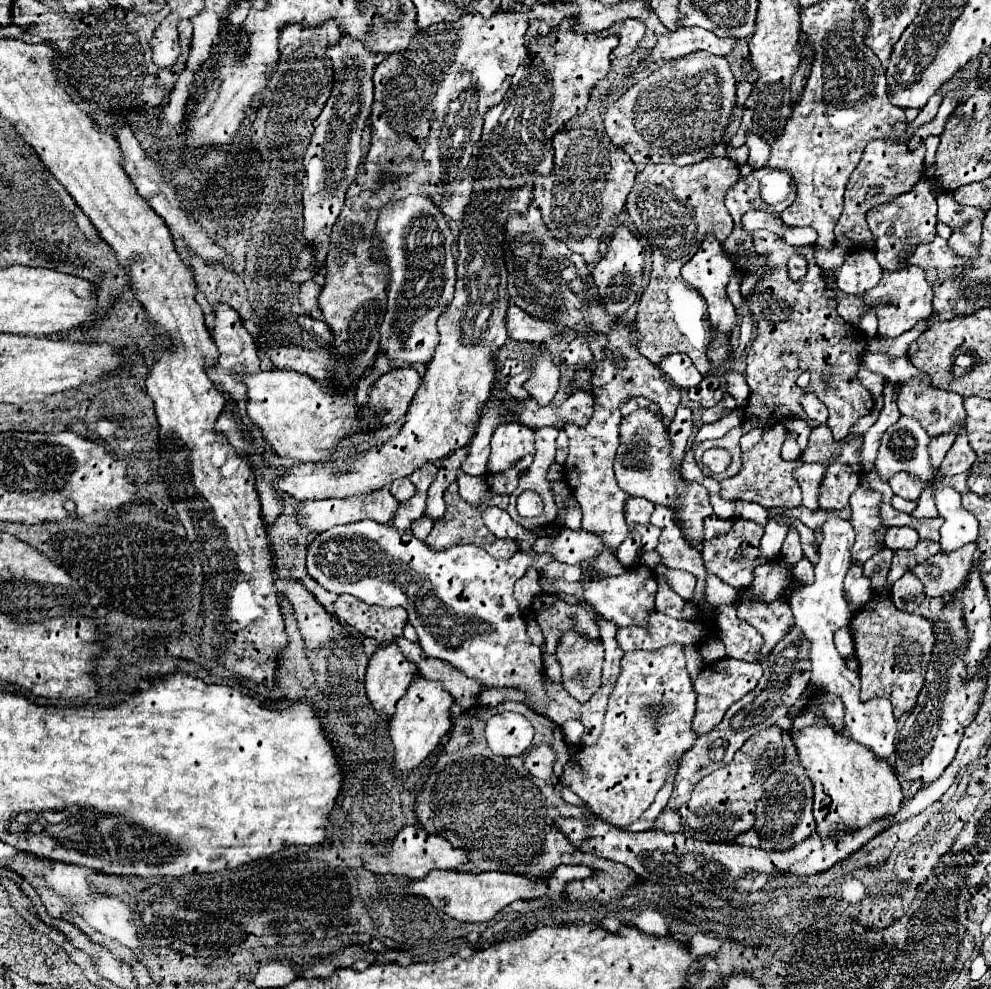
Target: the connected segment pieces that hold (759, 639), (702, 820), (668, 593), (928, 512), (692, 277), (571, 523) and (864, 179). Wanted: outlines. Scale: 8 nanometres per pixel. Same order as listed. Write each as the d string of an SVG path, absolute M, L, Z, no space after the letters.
M735 604L715 608L715 614L719 624L719 638L727 648L727 656L745 662L757 662L763 648L763 636L751 624L737 618Z
M773 726L765 732L759 732L757 736L751 736L743 748L735 754L733 762L729 762L725 768L705 776L701 784L695 786L691 800L685 808L679 810L683 826L689 826L695 832L703 832L703 836L715 836L715 822L713 816L717 814L717 842L729 842L735 836L749 832L755 824L755 808L757 800L765 794L763 784L771 776L773 770L777 770L785 762L785 750L781 744L783 730L779 726Z
M665 584L659 586L657 590L657 596L655 596L655 610L657 612L663 612L663 614L673 614L673 616L679 616L681 608L685 606L685 600L681 596L677 596L671 588L665 588Z
M925 488L925 492L919 496L917 500L917 508L911 512L911 516L915 518L937 518L937 510L935 510L935 504L933 504L933 494L929 488Z
M707 236L701 244L701 248L697 250L697 254L683 266L681 274L683 278L693 286L697 288L703 298L707 300L707 306L709 306L709 320L713 324L713 328L717 328L719 332L731 332L733 326L735 326L735 308L727 296L727 284L729 284L729 278L733 274L733 262L725 256L723 248L721 248L721 242L715 238L715 236Z
M579 506L567 510L565 526L567 526L567 528L573 528L573 530L579 530L579 528L581 528L581 508L579 508Z
M951 90L937 116L915 130L915 136L905 140L905 142L891 142L891 140L873 140L873 144L869 144L869 148L865 148L865 156L861 158L861 168L855 168L849 182L847 182L847 190L845 190L845 218L839 218L837 226L835 226L835 244L839 244L841 248L845 248L847 252L859 252L865 248L865 244L873 238L873 234L867 228L865 222L865 214L879 206L885 204L905 192L909 192L921 178L925 172L925 138L927 136L939 136L945 128L947 118L953 114L955 106L957 106L957 96L961 94L961 90Z

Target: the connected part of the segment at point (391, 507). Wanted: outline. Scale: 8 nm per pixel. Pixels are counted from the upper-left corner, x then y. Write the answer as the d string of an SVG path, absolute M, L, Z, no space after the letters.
M379 488L371 494L365 494L365 496L351 496L351 498L345 498L345 500L305 500L301 502L301 510L297 512L297 518L299 518L299 524L309 528L309 530L317 530L317 532L323 532L323 530L329 530L337 524L349 524L349 522L359 522L359 520L377 520L379 524L387 524L393 516L395 516L395 510L397 510L399 502L395 500L395 496L389 492L389 488Z

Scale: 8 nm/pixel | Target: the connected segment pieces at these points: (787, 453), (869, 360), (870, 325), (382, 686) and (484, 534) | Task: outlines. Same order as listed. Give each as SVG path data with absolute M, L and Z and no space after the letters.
M787 436L785 444L783 444L783 450L781 450L781 458L783 458L783 460L797 460L799 454L801 454L799 444L795 442L793 436Z
M865 354L863 356L863 364L875 372L881 374L883 378L887 378L889 382L905 382L911 380L911 376L917 376L921 380L925 380L925 384L931 384L929 376L925 376L923 372L917 372L917 368L913 368L909 364L907 356L889 356L889 354Z
M865 312L861 318L859 328L867 334L867 336L877 336L877 316L875 312Z
M397 644L379 646L369 658L365 674L365 688L373 708L389 718L415 676L417 666L403 656Z
M453 482L447 490L445 490L445 504L447 504L447 510L445 510L445 516L435 520L435 526L431 530L431 534L425 538L425 544L431 548L431 550L447 550L451 546L457 546L457 544L467 544L467 542L473 542L477 546L483 546L493 558L509 558L511 554L517 552L517 544L513 540L499 540L497 536L493 536L489 532L489 528L483 524L483 518L481 518L481 510L475 506L475 504L467 504L459 492L457 492L457 482Z

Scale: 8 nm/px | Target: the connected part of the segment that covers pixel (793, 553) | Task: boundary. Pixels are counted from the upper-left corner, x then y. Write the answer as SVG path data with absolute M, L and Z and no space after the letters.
M795 528L789 530L789 534L787 534L785 542L783 542L783 548L781 548L781 556L789 564L797 564L803 558L803 550L801 550L801 544L799 544L799 532Z

